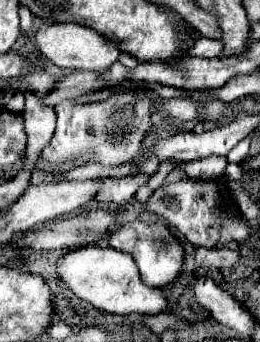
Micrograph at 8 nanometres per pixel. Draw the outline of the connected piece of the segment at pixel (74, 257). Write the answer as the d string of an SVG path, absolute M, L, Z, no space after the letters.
M79 247L69 249L57 259L57 277L83 301L91 303L95 309L115 313L115 315L159 315L167 309L167 299L161 289L153 289L141 281L139 269L131 255L115 251L113 247Z

